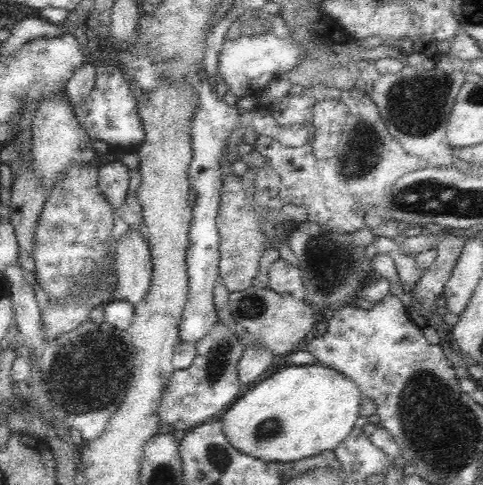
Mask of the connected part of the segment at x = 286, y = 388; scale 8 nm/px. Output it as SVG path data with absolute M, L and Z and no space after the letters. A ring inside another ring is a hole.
M318 362L286 366L236 399L220 420L222 434L248 456L290 463L333 451L354 428L360 405L360 389L337 370Z

